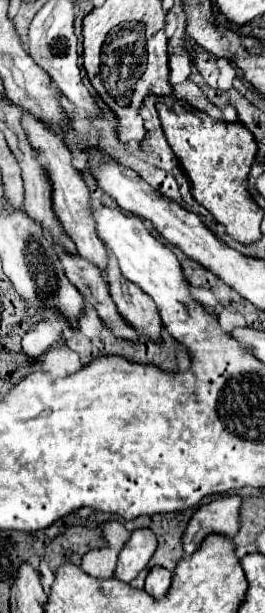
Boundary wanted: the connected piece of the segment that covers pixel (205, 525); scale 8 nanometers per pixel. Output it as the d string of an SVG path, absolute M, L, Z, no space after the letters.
M238 494L222 496L206 506L200 506L184 532L184 552L196 552L210 534L226 534L234 538L240 528L240 506L242 496Z

